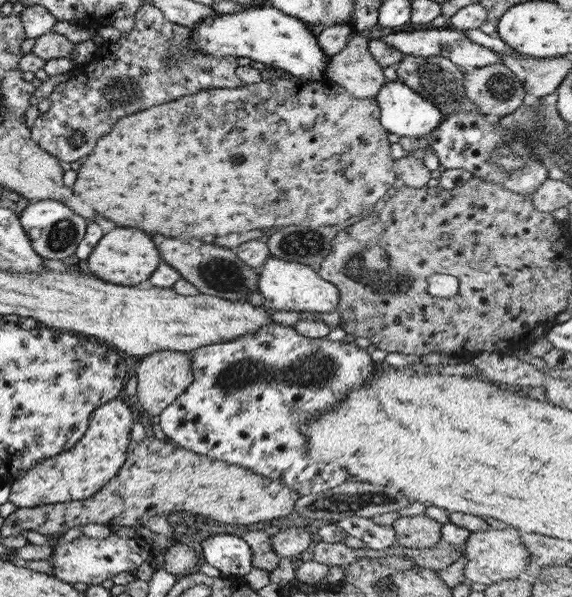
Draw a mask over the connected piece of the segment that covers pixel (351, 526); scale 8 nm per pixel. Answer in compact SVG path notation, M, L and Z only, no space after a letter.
M346 517L334 522L346 535L361 540L371 549L385 549L395 545L395 532L392 526L375 524L365 517Z

